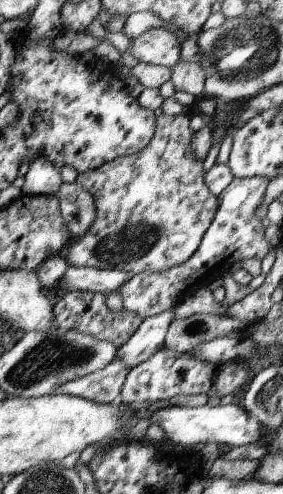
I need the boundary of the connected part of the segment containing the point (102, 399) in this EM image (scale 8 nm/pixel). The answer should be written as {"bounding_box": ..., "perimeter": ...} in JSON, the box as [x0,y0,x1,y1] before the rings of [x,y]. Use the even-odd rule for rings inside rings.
{"bounding_box":[59,362,127,404],"perimeter":[[[111,362],[105,368],[87,374],[87,376],[79,376],[73,378],[65,384],[61,384],[59,394],[61,396],[73,396],[73,398],[83,398],[89,402],[97,402],[97,404],[111,404],[111,402],[119,402],[119,394],[121,394],[121,386],[125,382],[127,376],[127,368],[121,362]]]}

